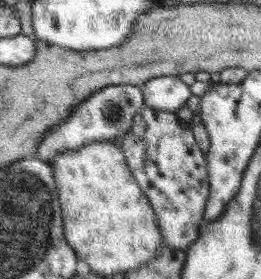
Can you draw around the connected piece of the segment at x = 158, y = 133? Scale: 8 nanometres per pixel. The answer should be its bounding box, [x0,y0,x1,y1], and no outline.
[121,105,209,250]

